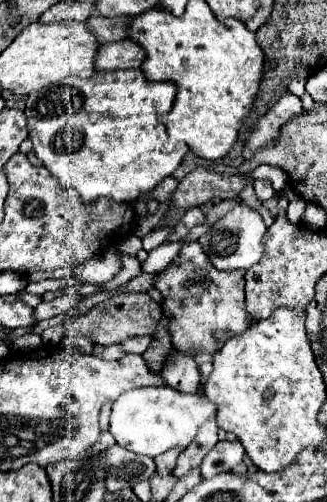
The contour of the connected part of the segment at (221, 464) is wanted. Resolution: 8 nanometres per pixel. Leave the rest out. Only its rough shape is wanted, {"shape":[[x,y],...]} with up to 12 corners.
{"shape":[[217,442],[201,462],[201,476],[229,472],[243,460],[237,442]]}

